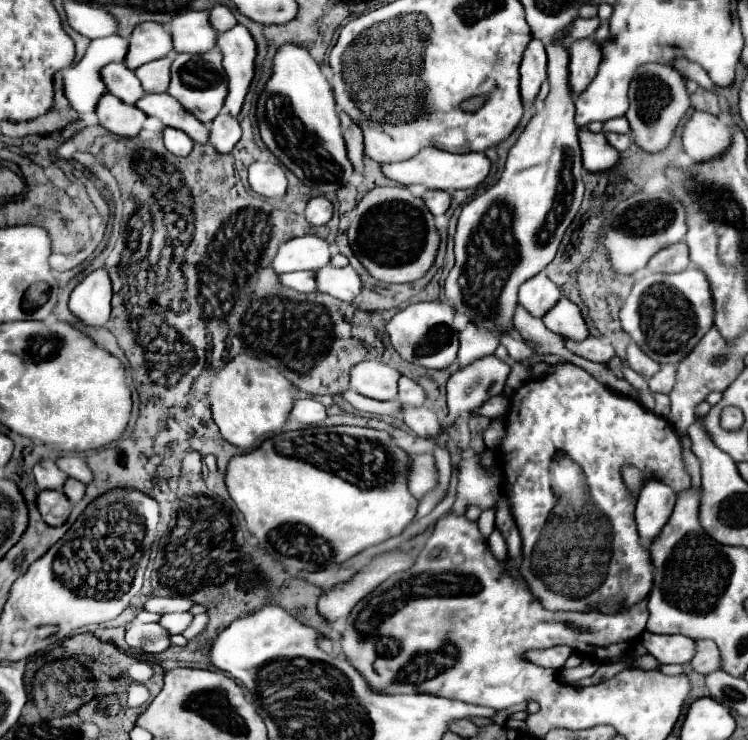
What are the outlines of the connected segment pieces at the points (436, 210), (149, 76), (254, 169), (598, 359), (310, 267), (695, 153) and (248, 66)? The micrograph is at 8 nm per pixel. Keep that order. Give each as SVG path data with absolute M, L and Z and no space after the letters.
M440 189L426 191L426 193L422 195L422 199L424 199L424 203L426 203L426 207L430 209L432 215L442 215L442 213L446 213L448 207L450 207L450 201L452 201L450 193L440 191Z
M170 53L162 59L156 59L156 61L142 65L142 67L138 67L138 71L134 71L146 93L164 93L166 91L166 87L170 83L172 59L174 59L174 55Z
M252 163L248 167L248 181L254 193L262 197L284 197L286 195L286 175L276 163Z
M588 335L584 341L564 339L564 347L570 353L584 357L588 361L594 361L594 363L608 363L614 357L614 347L610 345L608 339L602 339L602 337Z
M316 235L294 237L278 247L270 267L280 275L288 271L318 271L330 263L330 245Z
M696 111L682 133L684 151L696 163L708 163L722 157L732 143L732 129L710 113Z
M234 25L232 29L218 35L216 45L222 53L222 69L228 77L228 95L224 99L224 107L236 117L254 77L256 43L246 27Z

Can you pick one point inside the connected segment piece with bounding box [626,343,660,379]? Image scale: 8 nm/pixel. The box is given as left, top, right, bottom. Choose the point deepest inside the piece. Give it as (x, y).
(637, 359)

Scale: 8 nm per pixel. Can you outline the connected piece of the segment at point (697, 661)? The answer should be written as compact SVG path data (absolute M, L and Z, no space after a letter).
M708 639L706 641L698 641L698 653L690 661L690 665L694 667L694 671L698 671L702 675L718 671L722 667L718 647L712 641L708 641Z

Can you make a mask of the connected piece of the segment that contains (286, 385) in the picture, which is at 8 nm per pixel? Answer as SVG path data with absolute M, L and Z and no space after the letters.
M246 353L230 359L224 369L214 375L208 393L210 411L222 437L236 447L252 449L268 435L278 433L284 427L294 405L290 387L290 381L262 359L250 357Z

